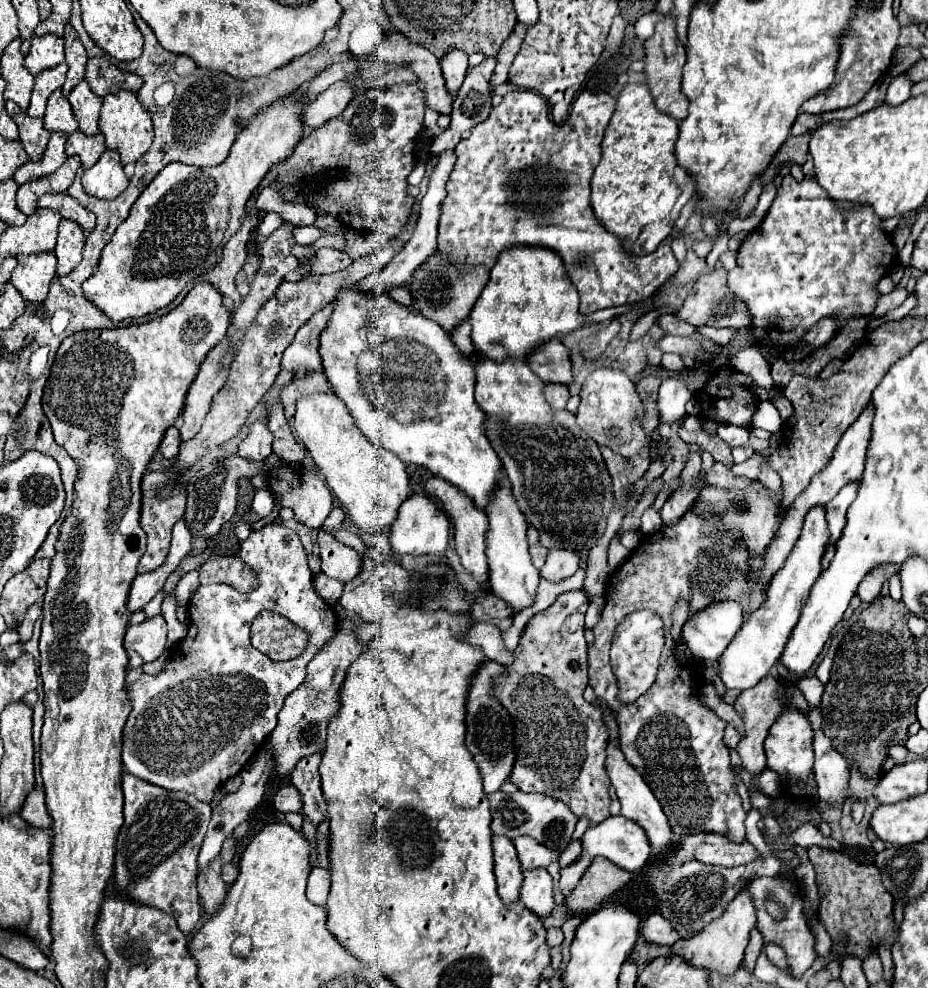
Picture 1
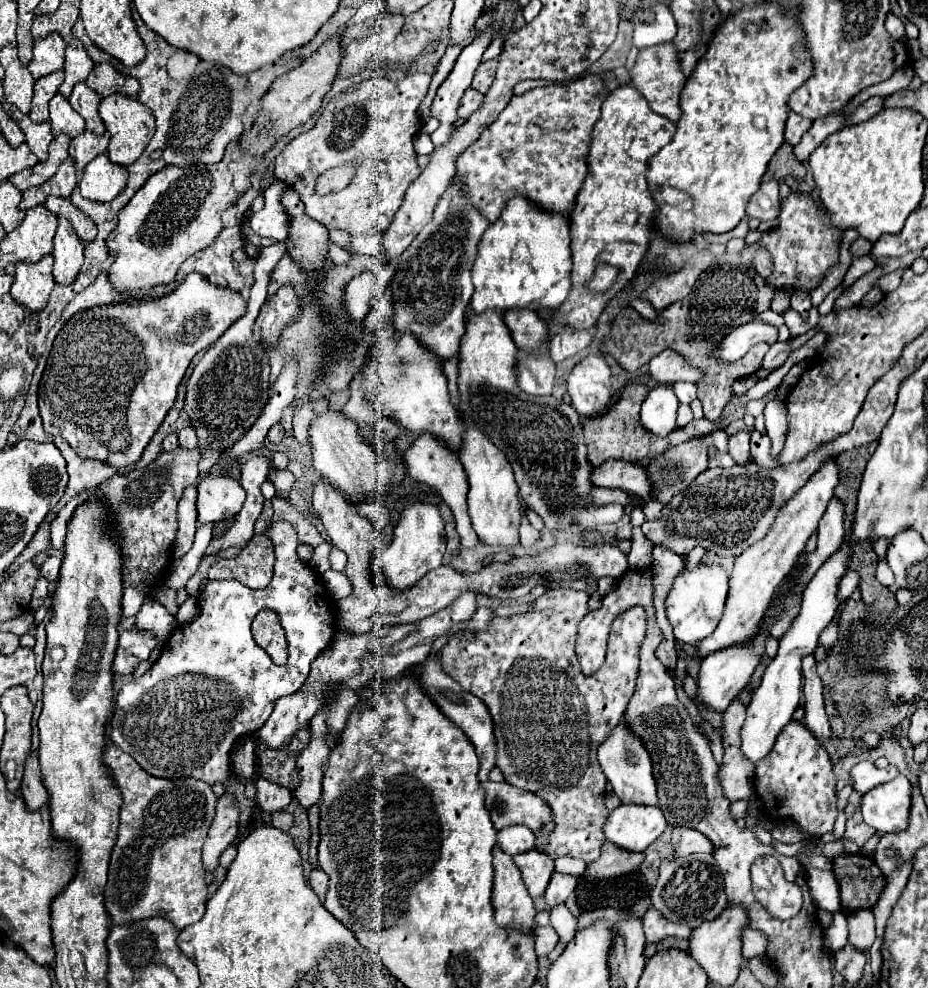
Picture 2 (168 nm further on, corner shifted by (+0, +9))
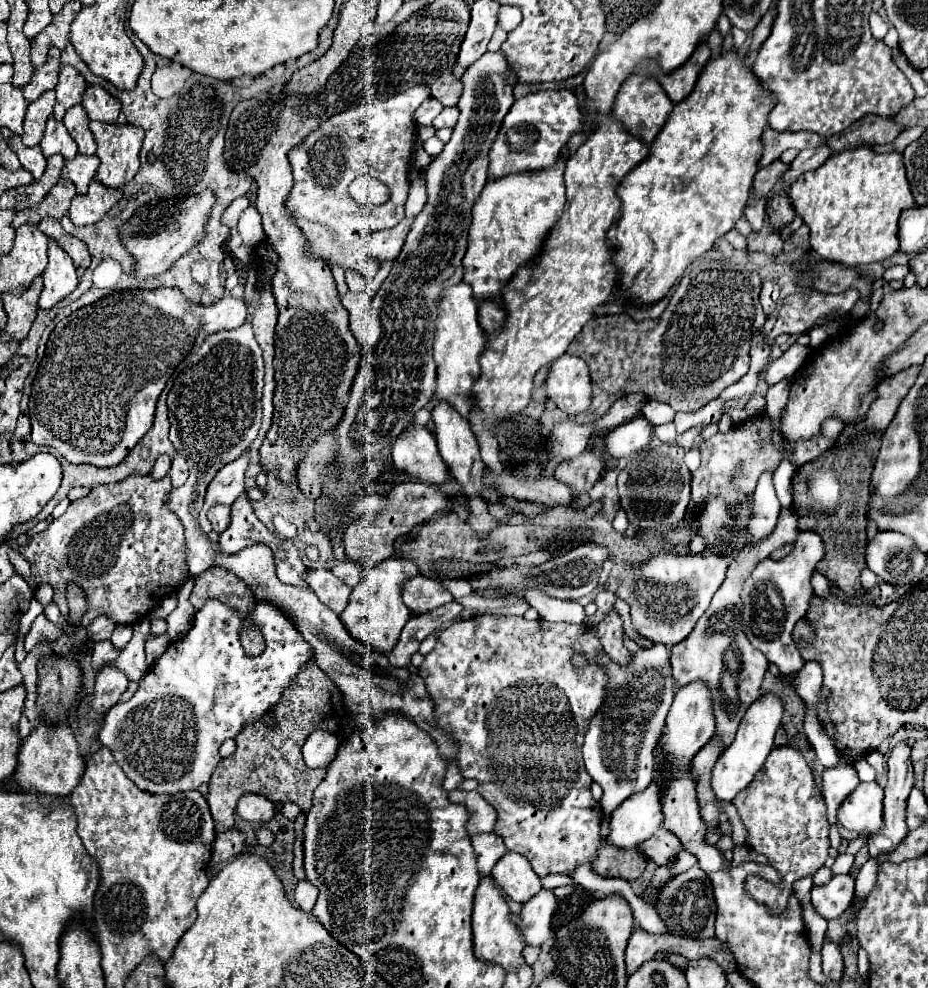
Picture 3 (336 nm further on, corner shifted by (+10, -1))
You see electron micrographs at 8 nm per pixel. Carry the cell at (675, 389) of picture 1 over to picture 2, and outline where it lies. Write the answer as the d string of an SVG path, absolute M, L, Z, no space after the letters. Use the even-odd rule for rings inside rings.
M657 385L649 391L647 399L641 407L641 423L647 427L647 431L665 437L669 431L675 429L677 421L677 407L679 399L675 397L675 391L671 385Z

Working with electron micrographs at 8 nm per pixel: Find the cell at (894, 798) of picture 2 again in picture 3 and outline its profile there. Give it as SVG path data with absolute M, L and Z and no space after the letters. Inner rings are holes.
M873 783L857 785L837 809L837 823L845 829L869 835L881 829L883 789Z

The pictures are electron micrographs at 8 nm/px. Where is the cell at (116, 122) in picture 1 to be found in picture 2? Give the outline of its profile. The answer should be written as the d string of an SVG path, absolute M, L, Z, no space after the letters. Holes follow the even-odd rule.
M109 95L107 99L101 101L99 105L99 115L105 123L105 129L109 131L111 135L111 141L109 141L109 159L113 163L121 163L121 165L131 165L133 161L139 159L139 155L143 153L143 149L147 147L147 143L151 141L153 137L153 131L155 131L155 117L153 113L143 105L139 103L137 99L131 99L129 95Z

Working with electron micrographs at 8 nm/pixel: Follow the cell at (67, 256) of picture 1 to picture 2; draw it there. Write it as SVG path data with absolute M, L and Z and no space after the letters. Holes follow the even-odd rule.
M59 217L53 257L55 257L55 265L53 265L55 281L59 285L71 283L83 263L83 243L79 235L75 235L75 229L71 227L71 223L67 223L67 219L63 217Z

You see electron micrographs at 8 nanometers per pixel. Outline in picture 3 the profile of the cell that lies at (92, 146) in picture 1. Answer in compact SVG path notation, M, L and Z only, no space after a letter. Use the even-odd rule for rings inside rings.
M77 155L73 161L67 161L63 171L61 171L61 177L73 181L77 193L87 193L87 187L89 183L95 179L95 173L97 173L97 167L99 167L99 157L85 157L85 155Z

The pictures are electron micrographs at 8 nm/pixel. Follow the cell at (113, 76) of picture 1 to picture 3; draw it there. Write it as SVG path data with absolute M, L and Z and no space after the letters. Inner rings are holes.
M87 87L83 103L81 103L91 121L115 123L121 111L121 103L109 95L103 87Z

